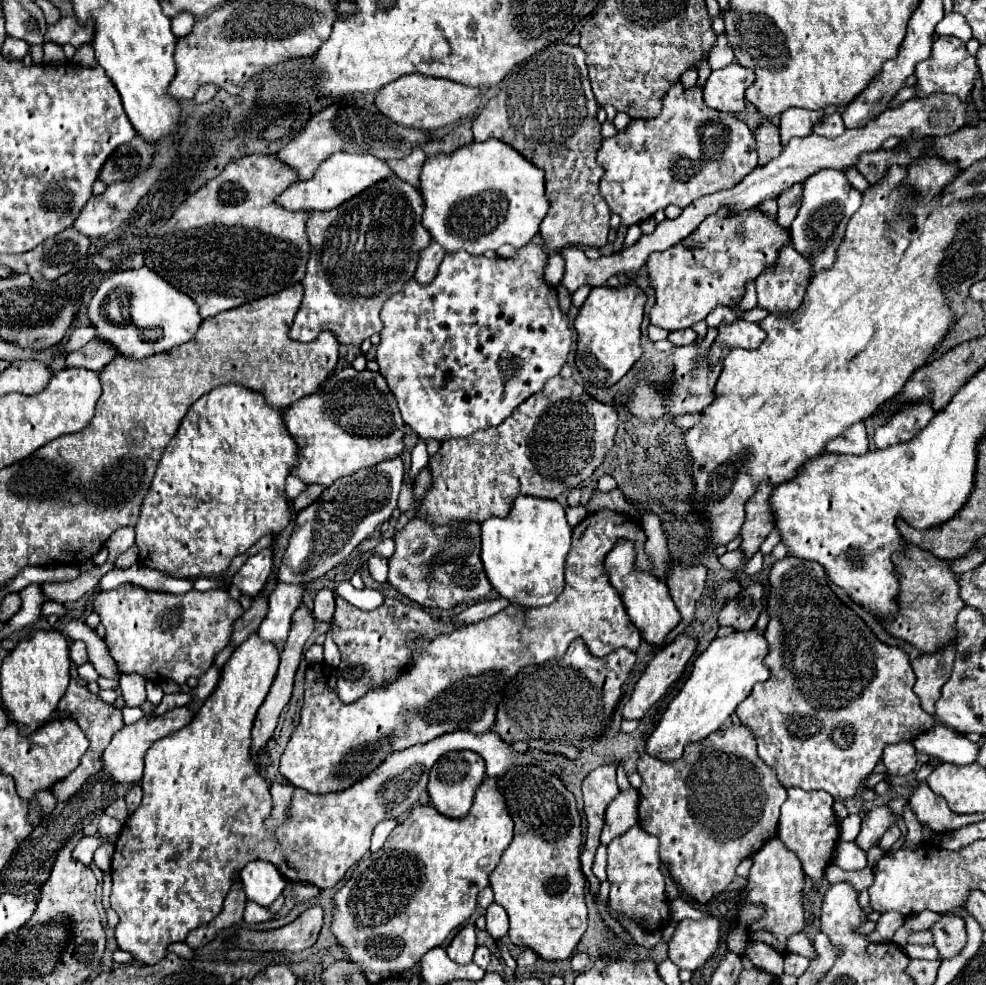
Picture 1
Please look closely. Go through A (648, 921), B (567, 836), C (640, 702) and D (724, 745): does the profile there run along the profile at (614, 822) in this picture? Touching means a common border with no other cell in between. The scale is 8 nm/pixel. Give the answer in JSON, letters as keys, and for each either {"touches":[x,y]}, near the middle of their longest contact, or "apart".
{"A":{"touches":[622,833]},"B":"apart","C":"apart","D":{"touches":[637,806]}}

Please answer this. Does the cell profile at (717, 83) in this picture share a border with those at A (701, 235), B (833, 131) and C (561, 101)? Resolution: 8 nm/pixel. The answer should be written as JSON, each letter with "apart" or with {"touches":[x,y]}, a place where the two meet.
{"A":"apart","B":"apart","C":"apart"}

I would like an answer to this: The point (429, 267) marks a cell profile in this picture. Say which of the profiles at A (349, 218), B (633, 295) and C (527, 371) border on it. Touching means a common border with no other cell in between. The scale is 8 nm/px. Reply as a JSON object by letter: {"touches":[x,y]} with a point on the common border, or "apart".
{"A":{"touches":[418,257]},"B":"apart","C":{"touches":[435,274]}}

